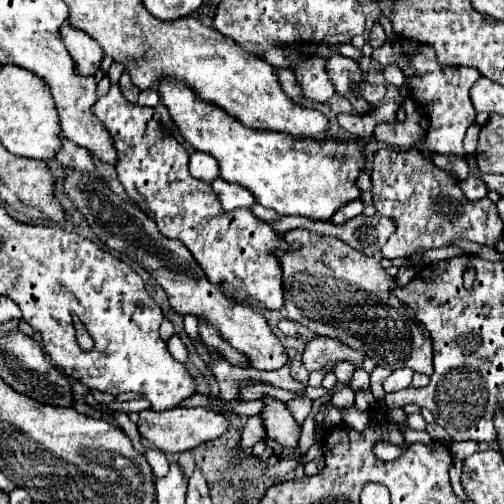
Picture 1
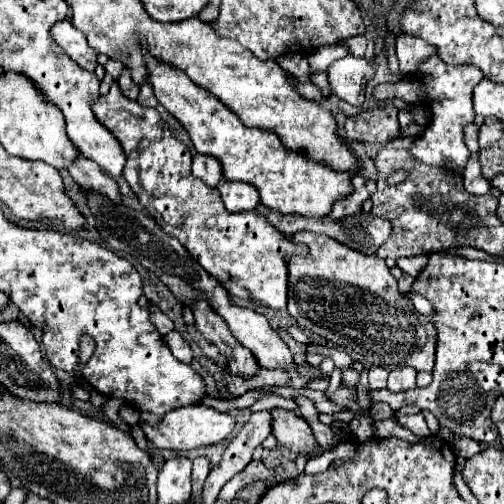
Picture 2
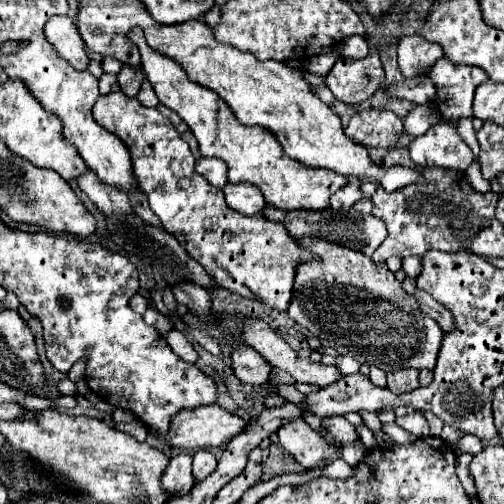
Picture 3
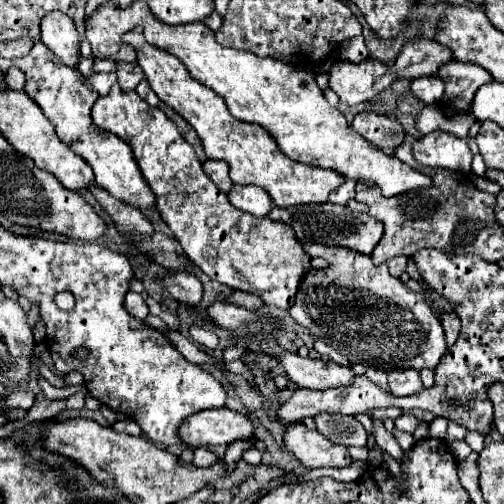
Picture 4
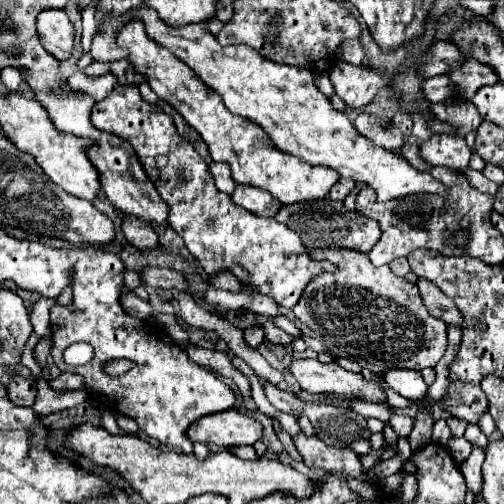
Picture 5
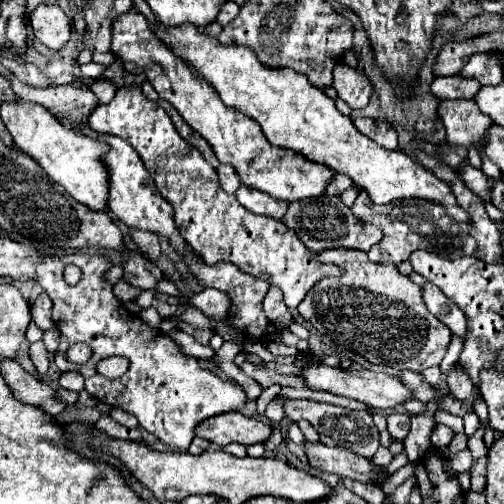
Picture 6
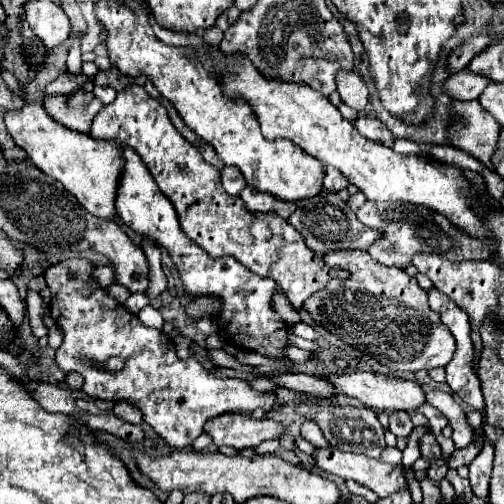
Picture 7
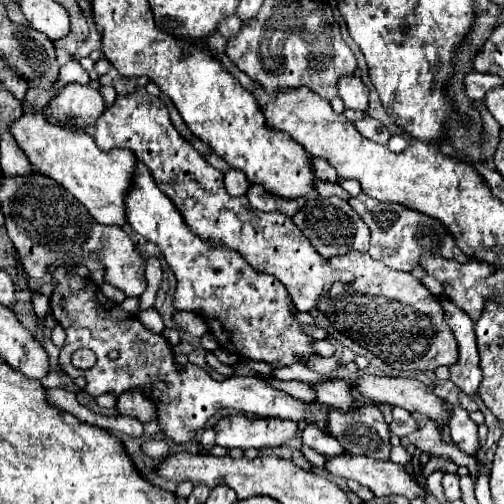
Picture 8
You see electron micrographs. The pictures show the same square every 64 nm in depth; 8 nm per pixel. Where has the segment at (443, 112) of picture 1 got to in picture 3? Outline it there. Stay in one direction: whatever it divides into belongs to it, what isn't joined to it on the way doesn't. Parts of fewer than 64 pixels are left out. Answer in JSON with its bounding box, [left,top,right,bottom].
[410,58,488,172]

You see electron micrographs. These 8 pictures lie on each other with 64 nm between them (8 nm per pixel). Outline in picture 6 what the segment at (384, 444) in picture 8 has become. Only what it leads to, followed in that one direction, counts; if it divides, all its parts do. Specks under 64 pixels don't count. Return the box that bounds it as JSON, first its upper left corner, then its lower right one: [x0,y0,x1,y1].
[284,400,380,458]

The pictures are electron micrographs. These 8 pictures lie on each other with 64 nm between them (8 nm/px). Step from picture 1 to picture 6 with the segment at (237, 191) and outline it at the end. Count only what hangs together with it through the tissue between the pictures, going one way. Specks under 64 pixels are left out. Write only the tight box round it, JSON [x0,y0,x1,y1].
[236,186,288,218]

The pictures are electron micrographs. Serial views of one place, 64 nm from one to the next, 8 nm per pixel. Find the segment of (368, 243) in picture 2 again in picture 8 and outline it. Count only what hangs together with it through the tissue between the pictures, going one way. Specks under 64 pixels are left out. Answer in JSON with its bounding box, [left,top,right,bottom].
[292,180,370,260]

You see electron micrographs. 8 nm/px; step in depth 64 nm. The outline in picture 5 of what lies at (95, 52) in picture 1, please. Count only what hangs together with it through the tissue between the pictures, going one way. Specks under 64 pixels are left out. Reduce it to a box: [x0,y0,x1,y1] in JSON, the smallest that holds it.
[36,10,74,60]

